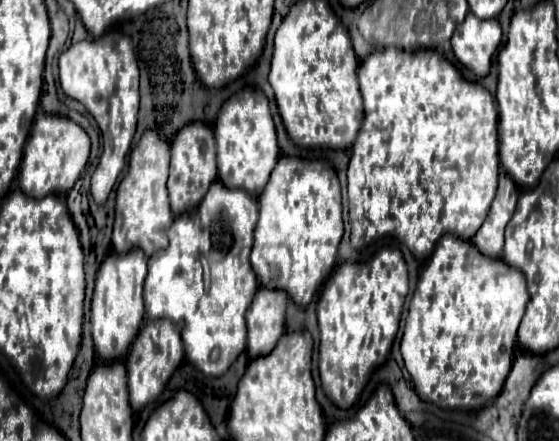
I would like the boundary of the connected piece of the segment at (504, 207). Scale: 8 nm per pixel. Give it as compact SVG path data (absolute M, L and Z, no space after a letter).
M501 174L497 196L491 204L491 210L489 210L483 226L477 230L477 234L473 238L473 244L485 256L491 256L491 258L501 256L501 252L503 252L503 232L505 232L505 226L515 212L517 198L519 198L517 184L509 176Z

